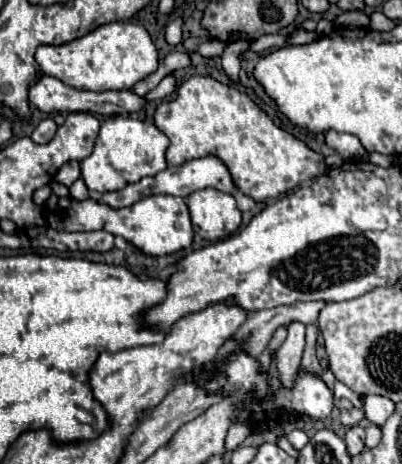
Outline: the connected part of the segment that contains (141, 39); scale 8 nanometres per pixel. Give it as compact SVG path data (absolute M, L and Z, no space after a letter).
M112 22L96 28L94 32L62 46L40 46L36 62L42 74L56 76L64 84L80 90L106 92L130 90L158 68L158 52L144 26L132 22Z

